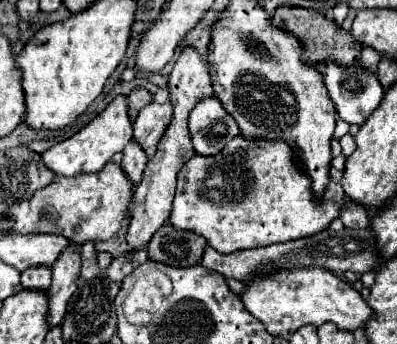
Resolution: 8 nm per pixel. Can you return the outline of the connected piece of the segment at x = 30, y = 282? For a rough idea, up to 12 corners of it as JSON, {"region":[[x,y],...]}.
{"region":[[28,268],[22,272],[26,290],[44,292],[50,288],[48,268]]}

